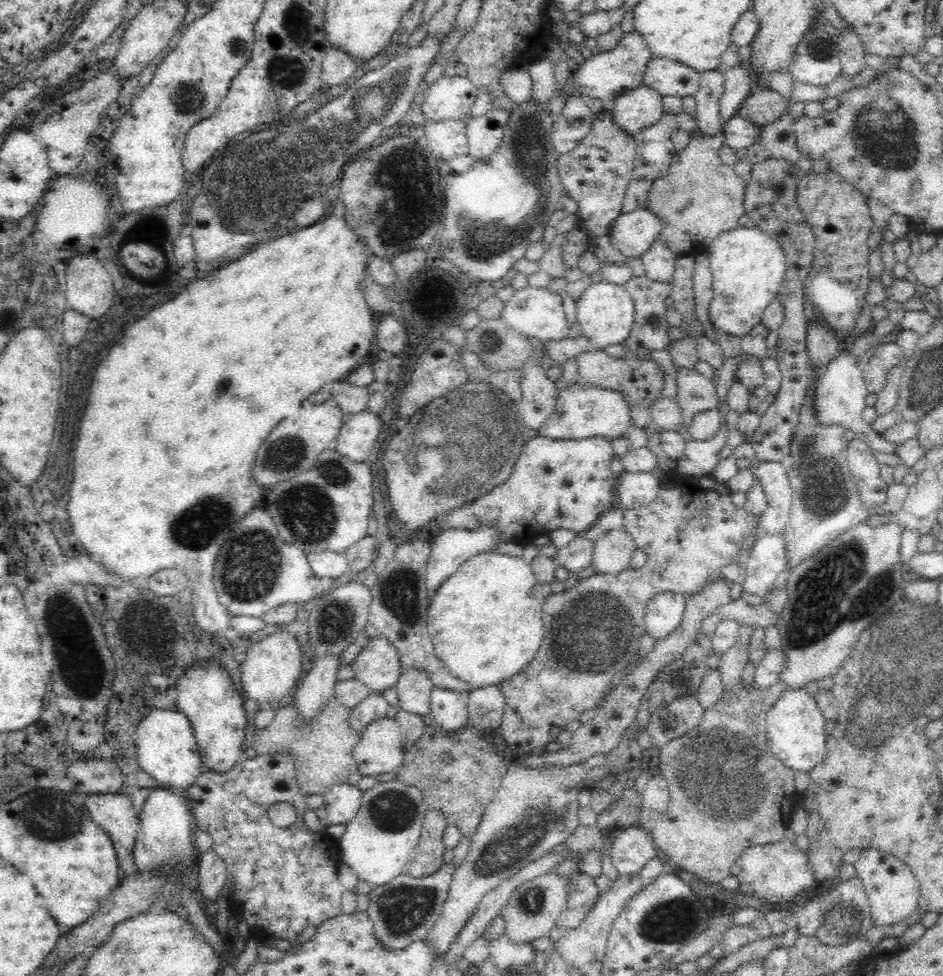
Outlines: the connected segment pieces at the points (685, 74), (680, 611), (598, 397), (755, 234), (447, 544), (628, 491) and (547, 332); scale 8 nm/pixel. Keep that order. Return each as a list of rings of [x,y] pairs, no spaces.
[[[652,57],[644,72],[643,84],[663,96],[692,96],[700,86],[701,72],[666,57]]]
[[[660,592],[645,609],[645,632],[656,641],[666,638],[682,623],[687,598],[684,594]]]
[[[574,384],[569,388],[559,390],[556,408],[554,412],[542,423],[539,434],[551,439],[570,440],[584,439],[590,436],[601,436],[610,441],[627,435],[629,427],[631,427],[632,419],[630,419],[630,407],[626,401],[625,395],[614,390],[604,388],[586,388],[584,385],[590,384]]]
[[[741,225],[721,232],[706,252],[713,278],[710,322],[715,329],[741,338],[761,322],[764,309],[777,298],[787,268],[784,252],[760,227]]]
[[[480,526],[478,530],[462,530],[461,528],[449,529],[436,532],[431,539],[431,552],[427,560],[426,569],[426,591],[432,596],[440,586],[454,575],[456,569],[464,564],[465,560],[477,554],[490,551],[495,545],[501,542],[499,532],[489,526]]]
[[[624,470],[618,477],[615,488],[616,505],[622,509],[646,506],[656,499],[662,486],[661,479],[648,472]]]
[[[524,287],[516,290],[514,296],[505,302],[502,320],[507,327],[525,338],[538,338],[540,341],[562,340],[568,337],[570,323],[566,321],[562,297],[545,288]]]

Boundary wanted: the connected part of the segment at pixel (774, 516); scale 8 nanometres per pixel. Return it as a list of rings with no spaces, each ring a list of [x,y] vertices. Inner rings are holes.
[[[762,461],[752,473],[762,483],[767,500],[767,509],[758,520],[760,533],[780,534],[786,528],[792,500],[788,470],[781,462]]]

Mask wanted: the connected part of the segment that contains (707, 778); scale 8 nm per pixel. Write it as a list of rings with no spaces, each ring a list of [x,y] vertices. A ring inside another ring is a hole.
[[[754,680],[748,688],[743,681],[738,682],[732,694],[724,692],[712,708],[705,710],[695,729],[672,739],[660,748],[660,762],[655,771],[668,781],[669,805],[660,813],[641,806],[639,822],[640,828],[649,833],[653,844],[661,850],[664,860],[674,862],[676,867],[698,878],[704,878],[705,881],[719,883],[732,875],[731,870],[748,847],[780,842],[786,838],[786,822],[790,822],[788,816],[793,812],[794,804],[784,804],[784,818],[778,818],[778,794],[782,794],[782,798],[788,798],[786,794],[792,794],[795,770],[784,766],[769,751],[765,736],[765,717],[768,710],[785,690],[786,682],[782,680],[768,688],[756,686]],[[706,796],[712,798],[712,814],[702,812],[702,808],[710,802]]]

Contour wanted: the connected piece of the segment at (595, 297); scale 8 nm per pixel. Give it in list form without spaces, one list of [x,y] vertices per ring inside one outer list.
[[[600,281],[591,283],[576,300],[577,323],[594,349],[620,344],[628,339],[635,318],[635,306],[623,285]]]

